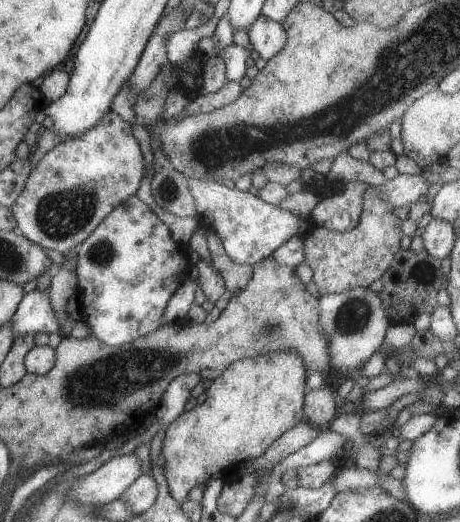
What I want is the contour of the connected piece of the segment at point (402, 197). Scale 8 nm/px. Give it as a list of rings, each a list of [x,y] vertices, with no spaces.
[[[399,175],[393,179],[387,179],[379,186],[382,199],[390,202],[394,208],[409,206],[426,198],[431,183],[423,175]]]

